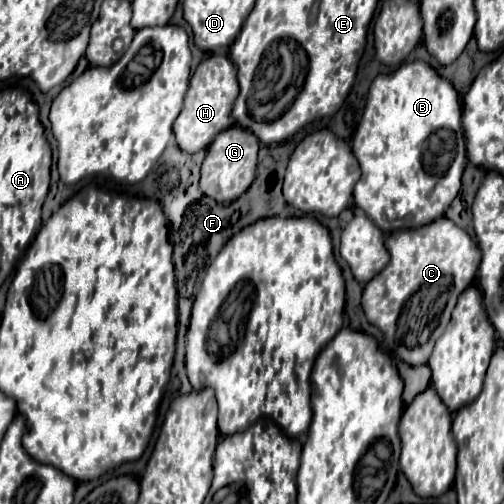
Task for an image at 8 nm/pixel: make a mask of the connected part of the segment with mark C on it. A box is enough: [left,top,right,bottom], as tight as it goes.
[362,217,480,365]

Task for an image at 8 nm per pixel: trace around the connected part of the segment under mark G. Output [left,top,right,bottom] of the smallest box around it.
[200,125,260,203]

